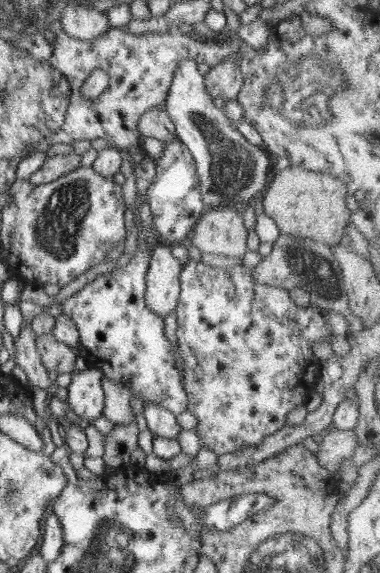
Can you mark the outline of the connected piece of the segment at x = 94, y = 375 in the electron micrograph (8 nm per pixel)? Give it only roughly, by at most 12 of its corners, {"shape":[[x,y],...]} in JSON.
{"shape":[[73,372],[68,403],[84,426],[104,416],[103,372]]}

